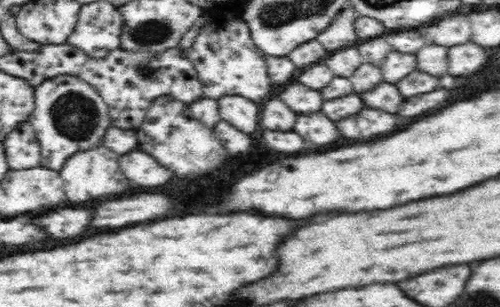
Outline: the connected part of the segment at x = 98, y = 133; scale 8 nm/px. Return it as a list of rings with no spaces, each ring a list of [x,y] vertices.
[[[61,75],[44,81],[44,83],[35,86],[35,89],[35,109],[29,122],[34,125],[34,131],[38,142],[40,142],[42,166],[60,171],[73,153],[103,145],[104,135],[112,121],[104,98],[89,83],[80,78],[76,79],[74,76]]]

